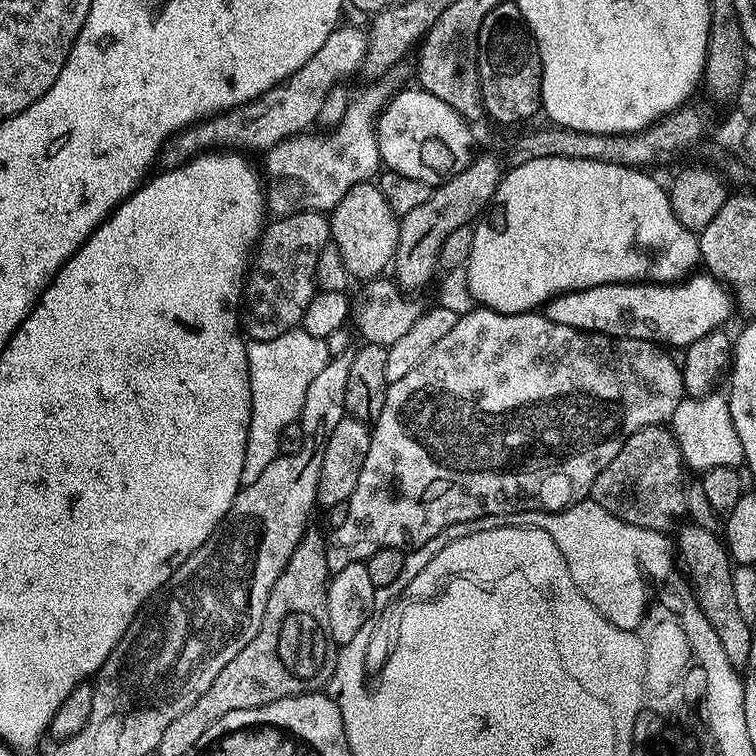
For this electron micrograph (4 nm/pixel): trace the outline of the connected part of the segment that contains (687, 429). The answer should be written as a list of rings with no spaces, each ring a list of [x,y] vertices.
[[[716,390],[701,397],[686,396],[674,410],[670,427],[679,442],[685,463],[691,469],[694,467],[701,472],[736,468],[744,461],[742,442],[730,418],[727,395],[721,391]]]

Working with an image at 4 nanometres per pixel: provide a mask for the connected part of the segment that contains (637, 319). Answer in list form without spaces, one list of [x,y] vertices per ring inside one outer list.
[[[693,274],[675,284],[603,284],[593,288],[583,288],[577,292],[564,292],[560,296],[553,296],[543,305],[543,315],[562,326],[570,326],[583,332],[600,332],[603,336],[625,336],[650,340],[653,344],[668,348],[686,348],[688,345],[702,338],[704,334],[719,329],[728,315],[733,315],[734,300],[729,289],[721,284],[715,276],[707,274]]]

